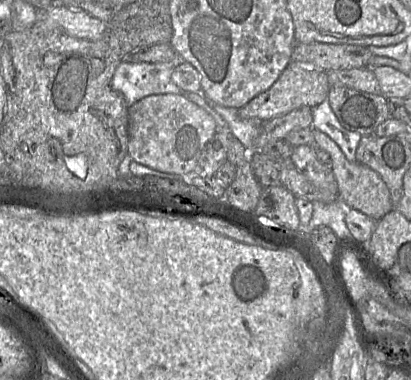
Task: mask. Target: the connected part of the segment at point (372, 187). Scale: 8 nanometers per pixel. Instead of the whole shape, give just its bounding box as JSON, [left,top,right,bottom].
[312,128,393,221]

